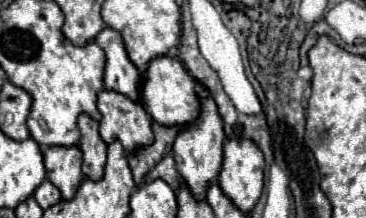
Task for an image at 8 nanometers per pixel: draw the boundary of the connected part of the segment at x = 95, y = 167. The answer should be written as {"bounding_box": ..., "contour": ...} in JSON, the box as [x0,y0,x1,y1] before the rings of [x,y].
{"bounding_box":[78,114,106,180],"contour":[[[80,114],[78,130],[82,134],[78,144],[82,150],[82,172],[86,178],[100,180],[106,164],[106,142],[98,134],[98,122],[88,114]]]}

